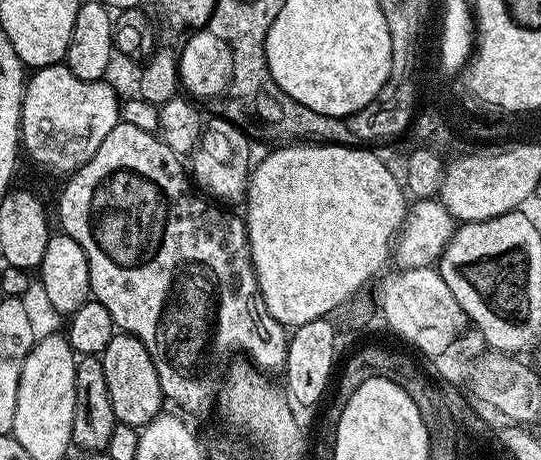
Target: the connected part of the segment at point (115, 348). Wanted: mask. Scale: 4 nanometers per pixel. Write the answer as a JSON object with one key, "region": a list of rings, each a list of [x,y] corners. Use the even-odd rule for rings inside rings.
{"region":[[[120,332],[114,334],[101,354],[101,362],[116,421],[142,428],[160,415],[161,406],[165,404],[160,379],[150,354],[136,336]]]}

